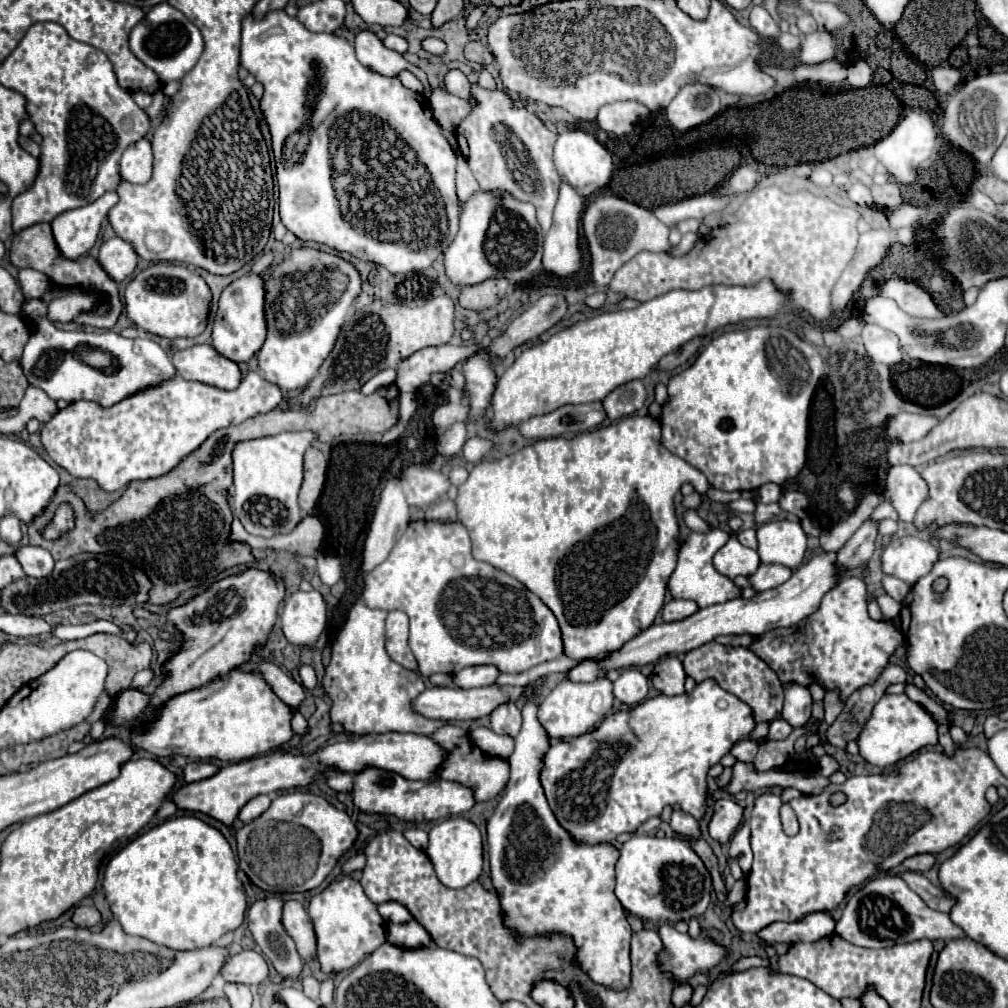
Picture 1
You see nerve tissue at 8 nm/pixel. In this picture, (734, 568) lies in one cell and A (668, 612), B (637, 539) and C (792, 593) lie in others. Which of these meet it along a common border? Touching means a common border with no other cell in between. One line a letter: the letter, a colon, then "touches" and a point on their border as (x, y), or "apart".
A: apart
B: apart
C: apart

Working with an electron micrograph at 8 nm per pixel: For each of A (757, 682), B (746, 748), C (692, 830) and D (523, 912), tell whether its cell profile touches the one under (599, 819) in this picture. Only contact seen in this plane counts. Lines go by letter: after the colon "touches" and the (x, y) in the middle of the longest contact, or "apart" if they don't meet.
A: touches (733, 695)
B: touches (736, 743)
C: touches (689, 813)
D: touches (553, 812)

